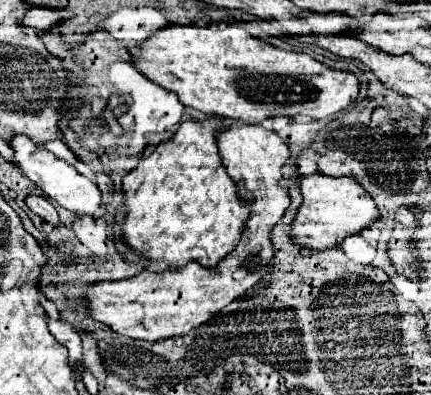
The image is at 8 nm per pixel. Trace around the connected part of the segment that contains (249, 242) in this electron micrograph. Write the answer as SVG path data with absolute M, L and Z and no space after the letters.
M235 123L225 133L221 133L219 153L225 161L229 177L237 181L241 197L249 199L251 213L241 241L223 261L219 261L215 269L205 269L197 265L197 261L191 261L175 271L153 273L145 269L135 277L121 281L103 281L87 289L85 295L89 299L93 317L109 325L115 333L145 341L185 335L209 321L225 305L241 297L269 273L273 259L271 233L291 205L289 189L279 185L283 181L285 161L289 159L289 147L279 139L277 133L267 131L263 125Z

